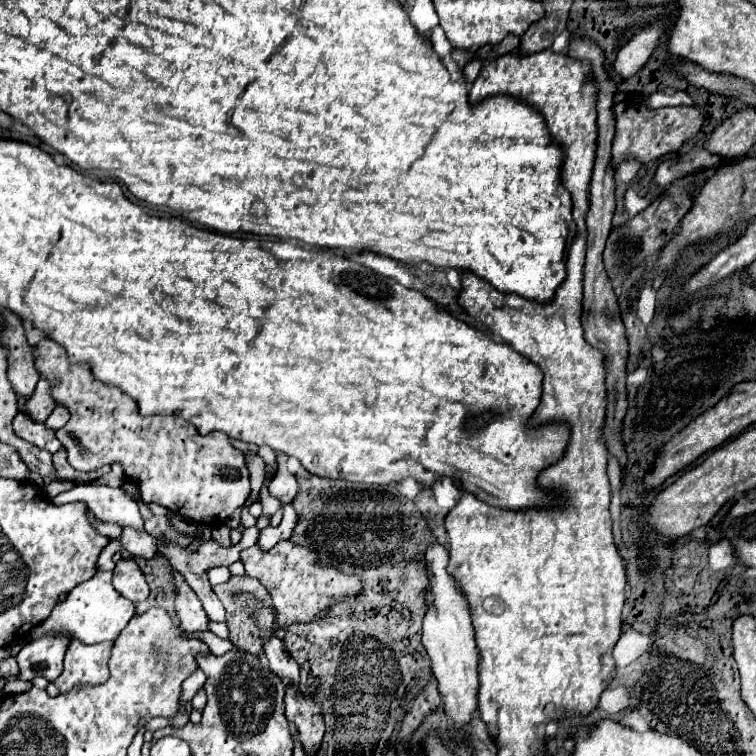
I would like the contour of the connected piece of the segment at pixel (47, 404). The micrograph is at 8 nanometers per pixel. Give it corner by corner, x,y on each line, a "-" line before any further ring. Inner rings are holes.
40,379
34,395
32,395
30,401
28,401
28,411
26,411
26,413
28,413
32,419
44,423
44,421
48,419
48,415
52,413
54,407
56,407
56,401
54,401
54,397
52,397
52,393
50,393
50,383
48,383
48,379

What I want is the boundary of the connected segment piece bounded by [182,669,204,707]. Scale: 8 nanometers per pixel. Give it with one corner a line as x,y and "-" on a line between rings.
196,669
196,671
182,683
182,687
184,687
184,693
182,693
182,707
196,695
196,691
198,691
202,685
204,685
204,673
202,673
200,669

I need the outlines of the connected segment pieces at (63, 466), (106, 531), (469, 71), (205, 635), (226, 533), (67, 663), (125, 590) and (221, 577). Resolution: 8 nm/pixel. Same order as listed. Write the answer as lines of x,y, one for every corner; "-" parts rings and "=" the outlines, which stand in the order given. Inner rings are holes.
60,449
52,455
52,461
54,461
54,469
56,469
56,475
58,475
58,481
84,481
86,483
92,483
94,479
100,479
108,467
102,467
102,469
96,469
92,473
78,473
76,469
72,469
66,461
66,449
=
89,508
87,515
90,521
92,521
92,525
94,525
96,531
98,531
98,533
100,533
101,535
104,535
110,538
111,540
117,540
121,537
122,528
119,527
118,525
113,523
103,523
97,520
95,515
=
473,59
465,66
463,74
464,77
466,78
466,82
468,83
468,85
474,83
482,67
483,67
483,62
479,59
=
200,631
198,635
196,633
182,633
182,637
188,637
188,639
200,639
202,643
206,643
208,645
208,649
212,651
212,653
216,653
216,655
222,655
222,653
226,653
226,651
230,651
234,645
228,641
228,639
220,639
220,637
216,637
214,633
210,633
210,631
=
226,525
214,527
214,529
212,529
212,539
214,539
216,543
220,543
222,547
230,547
230,545
232,545
232,543
230,543
230,527
226,527
=
78,639
72,641
68,655
64,659
64,671
54,681
58,689
70,691
76,685
100,685
108,681
108,655
112,651
112,641
102,641
86,645
=
128,559
128,561
118,561
116,563
116,569
114,569
114,589
134,601
134,603
140,603
144,601
148,595
150,595
150,589
148,589
148,583
140,571
140,567
136,565
134,559
=
218,567
218,569
208,571
208,577
210,577
210,585
220,585
230,579
230,571
226,567

